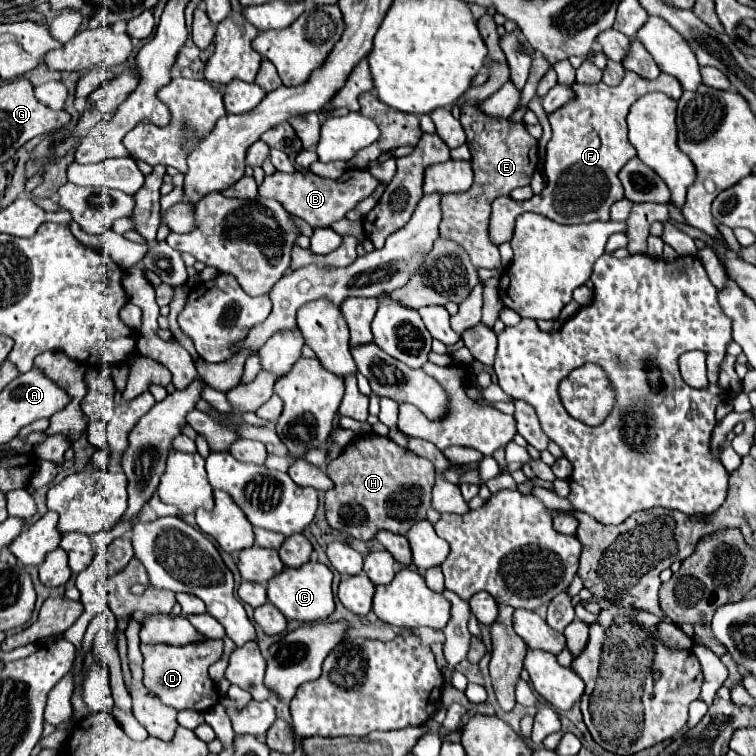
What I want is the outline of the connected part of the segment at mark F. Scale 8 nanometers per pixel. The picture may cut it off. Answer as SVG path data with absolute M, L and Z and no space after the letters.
M625 72L619 86L597 84L573 84L573 100L561 106L549 116L551 120L551 140L547 142L545 158L545 188L541 194L517 202L509 196L501 196L491 204L489 234L495 246L509 242L513 238L515 218L525 212L535 212L555 220L557 224L589 224L589 222L609 222L609 208L613 202L623 198L623 186L617 178L625 162L635 156L635 148L627 140L625 116L631 104L647 92L663 92L673 100L681 96L681 84L669 74L661 74L657 80L645 80L635 72Z

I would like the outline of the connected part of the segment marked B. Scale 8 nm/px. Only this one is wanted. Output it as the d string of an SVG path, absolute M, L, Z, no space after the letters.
M357 168L345 170L345 174L337 180L321 178L321 176L311 174L311 172L307 172L307 174L301 174L301 172L293 172L293 174L273 172L271 176L265 176L263 182L259 184L259 196L261 198L275 198L285 208L289 208L289 212L293 216L303 218L313 228L323 228L323 226L329 226L331 222L337 222L337 220L345 218L345 214L351 208L355 208L357 202L361 202L363 198L373 194L377 184L379 182L371 172L357 170Z

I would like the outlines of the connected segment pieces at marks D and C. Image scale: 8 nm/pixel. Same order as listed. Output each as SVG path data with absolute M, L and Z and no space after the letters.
M201 640L185 646L171 644L141 644L143 654L143 686L155 694L165 706L175 710L205 712L219 702L217 688L207 674L207 668L223 656L221 640Z
M307 562L299 568L285 568L281 574L273 576L273 580L269 580L267 598L289 620L299 620L299 622L325 620L335 610L331 580L333 580L331 570L321 562Z

